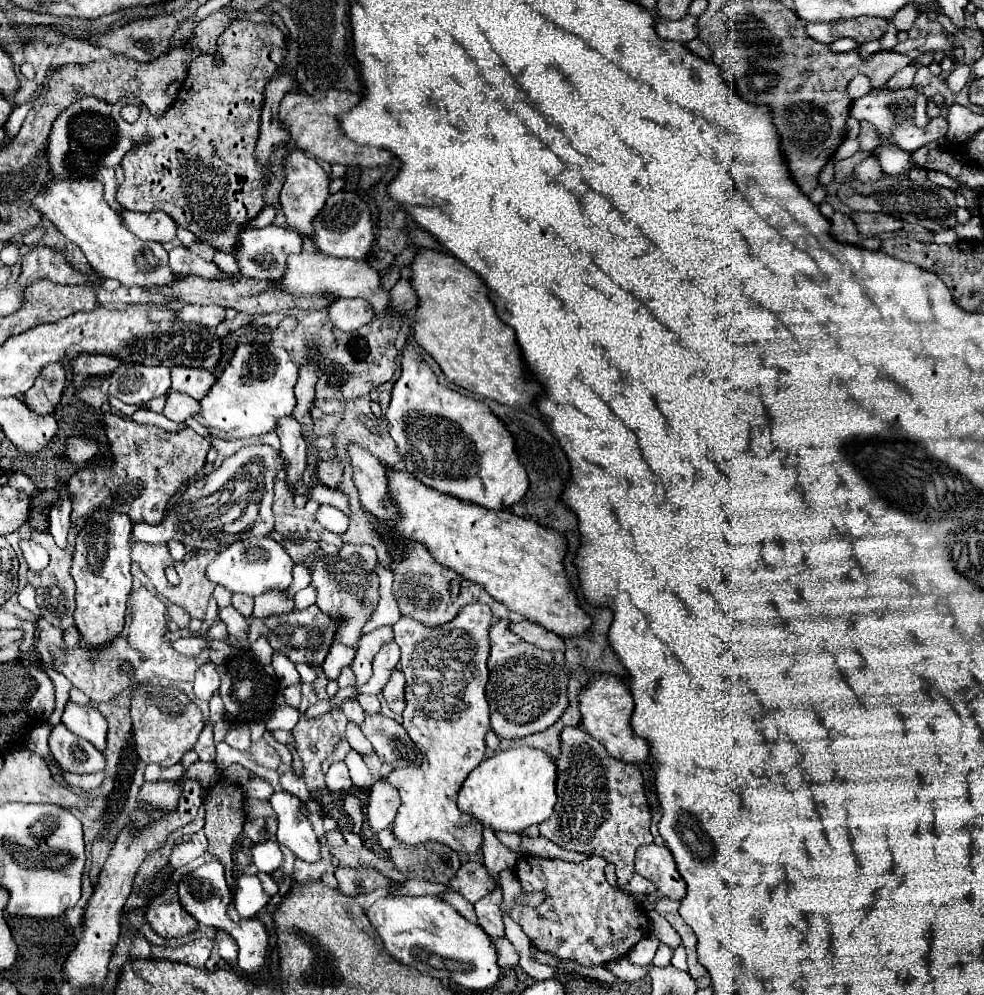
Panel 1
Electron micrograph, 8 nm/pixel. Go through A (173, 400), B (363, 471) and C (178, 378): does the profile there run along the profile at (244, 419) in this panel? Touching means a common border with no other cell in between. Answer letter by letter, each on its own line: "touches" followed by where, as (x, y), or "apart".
A: touches (199, 409)
B: apart
C: touches (209, 389)

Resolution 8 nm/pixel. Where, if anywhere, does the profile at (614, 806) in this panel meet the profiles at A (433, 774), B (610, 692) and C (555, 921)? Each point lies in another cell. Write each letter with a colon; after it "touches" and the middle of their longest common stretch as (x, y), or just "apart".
A: apart
B: touches (606, 748)
C: touches (599, 855)

